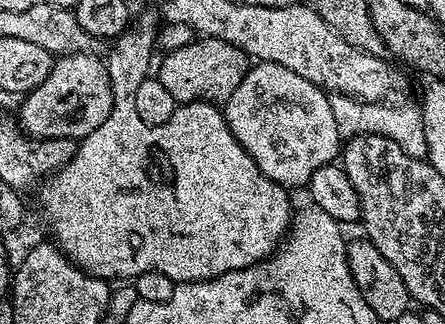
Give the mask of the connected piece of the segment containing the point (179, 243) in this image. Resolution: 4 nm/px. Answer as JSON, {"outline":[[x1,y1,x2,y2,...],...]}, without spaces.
{"outline":[[127,29,120,36,114,38,112,45,113,49,110,51,109,57,106,56,105,59,108,79,111,83,112,111,103,123,99,123,99,127,95,127,95,131,91,131,91,135,80,138,79,144,73,150,73,158,40,186,40,188,42,187,41,205,45,208,45,217,49,220,50,227,53,228,54,238,52,237,52,240,57,248,73,264,78,265,84,273,89,273,93,277,102,279,129,277,128,279,136,279,147,271,158,269,163,275,180,279,182,282,212,281,214,277,231,271,246,269,257,264,258,261,273,256,275,250,282,244,283,238,289,232,291,220,290,194,285,186,276,185,274,181,267,179,267,175,263,175,263,171,259,171,259,167,255,167,255,161,251,159,251,155,247,155,247,151,243,151,243,147,235,139,235,135,231,135,231,131,225,122,224,112,216,104,206,100,181,103,174,108,171,119,167,119,167,123,142,125,140,119,133,116,132,110,136,106,136,89,151,73,149,65,151,63,151,51,154,52,155,49,154,38,151,33,149,35,145,31]]}

